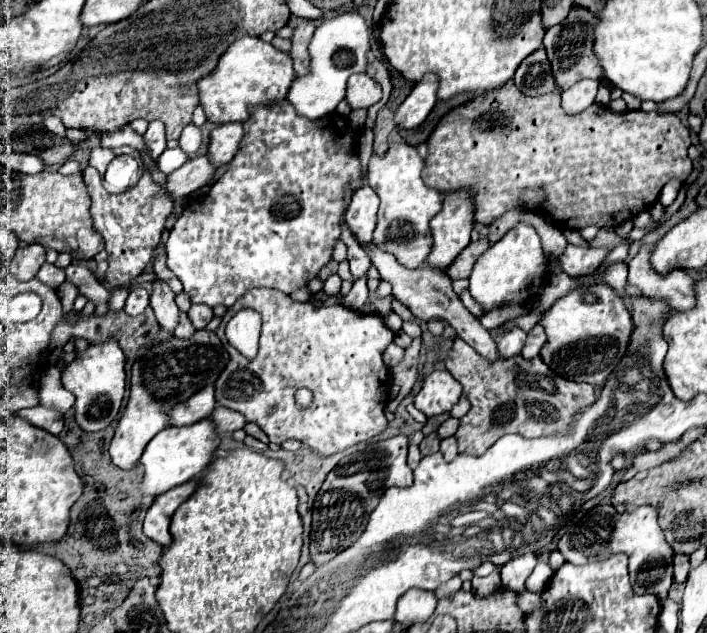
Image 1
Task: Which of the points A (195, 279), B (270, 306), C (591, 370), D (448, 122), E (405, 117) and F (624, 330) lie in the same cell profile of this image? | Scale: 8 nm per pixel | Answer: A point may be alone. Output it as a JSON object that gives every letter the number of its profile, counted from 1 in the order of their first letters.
{"A":1,"B":2,"C":3,"D":4,"E":5,"F":3}

